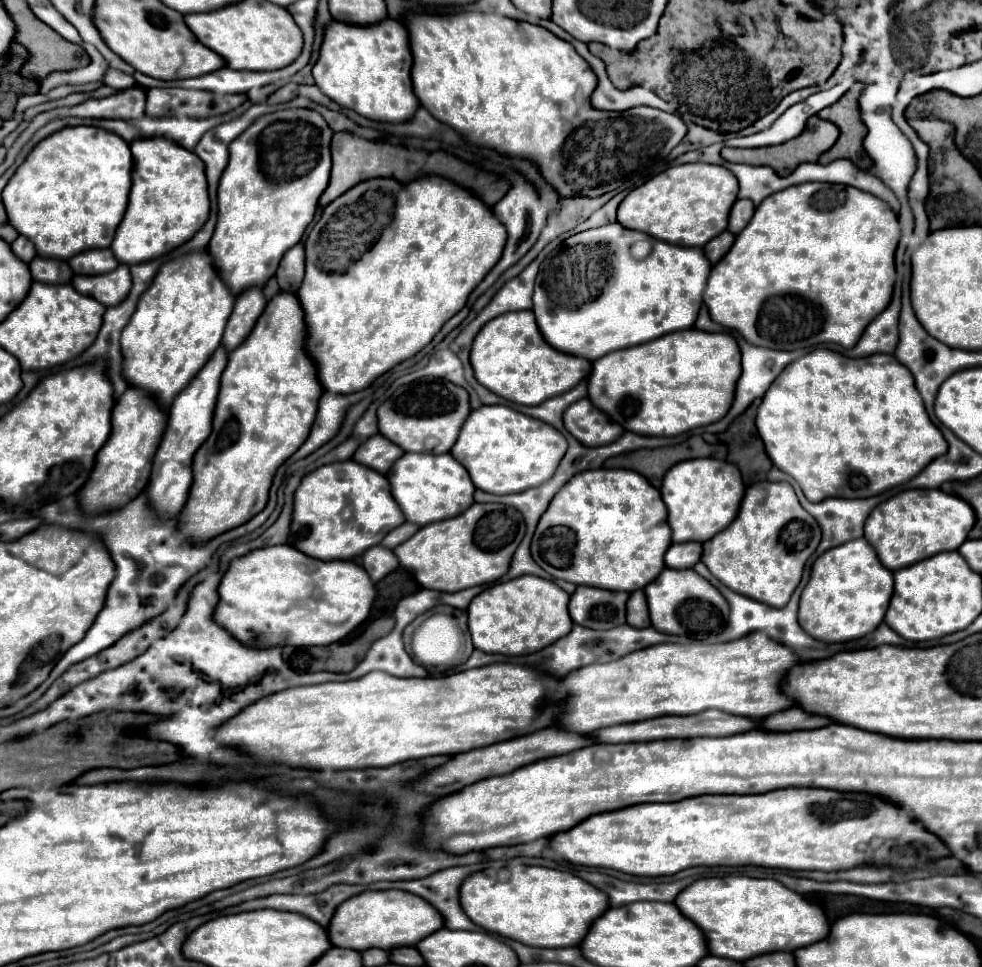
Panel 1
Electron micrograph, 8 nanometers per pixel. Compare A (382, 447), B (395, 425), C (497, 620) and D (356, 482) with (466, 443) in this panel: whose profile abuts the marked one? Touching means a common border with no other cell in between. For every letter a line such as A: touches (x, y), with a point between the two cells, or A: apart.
A: apart
B: touches (460, 430)
C: apart
D: apart

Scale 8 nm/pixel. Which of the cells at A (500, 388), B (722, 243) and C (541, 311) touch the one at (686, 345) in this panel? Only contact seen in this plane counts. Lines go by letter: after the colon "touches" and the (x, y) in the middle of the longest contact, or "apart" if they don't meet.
A: touches (591, 370)
B: apart
C: touches (642, 342)

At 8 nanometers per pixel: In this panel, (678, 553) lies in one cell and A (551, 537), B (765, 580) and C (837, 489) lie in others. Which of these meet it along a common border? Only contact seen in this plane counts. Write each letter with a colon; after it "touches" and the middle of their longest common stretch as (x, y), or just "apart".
A: touches (665, 554)
B: touches (702, 551)
C: apart

